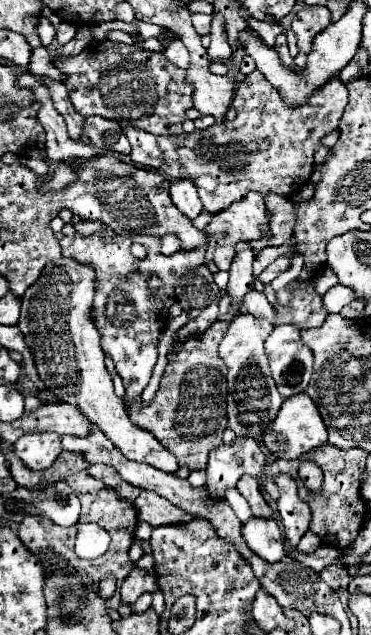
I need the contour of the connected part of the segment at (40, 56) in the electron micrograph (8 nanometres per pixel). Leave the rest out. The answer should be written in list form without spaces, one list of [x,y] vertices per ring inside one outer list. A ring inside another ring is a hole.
[[[34,48],[34,50],[32,50],[32,58],[30,58],[28,70],[30,70],[32,74],[34,74],[34,72],[40,72],[40,74],[44,74],[44,76],[48,76],[48,78],[62,80],[62,74],[54,68],[52,58],[50,58],[50,54],[48,54],[46,48]]]

